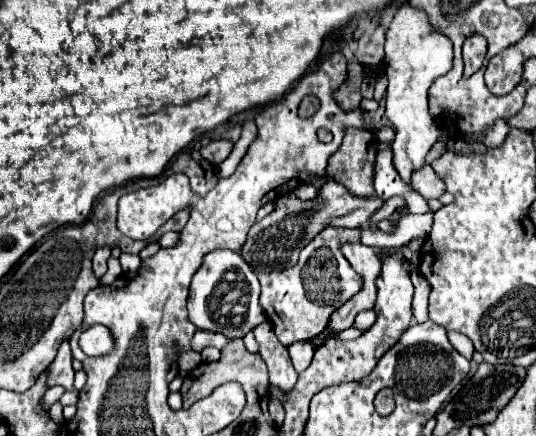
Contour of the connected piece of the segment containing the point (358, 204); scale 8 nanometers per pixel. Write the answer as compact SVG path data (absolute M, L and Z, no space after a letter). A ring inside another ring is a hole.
M328 180L320 190L318 196L312 200L300 200L294 192L282 194L276 198L278 208L266 216L264 220L256 222L242 248L242 258L254 268L262 272L270 270L284 270L296 264L300 248L306 246L322 228L326 226L340 226L340 228L354 228L354 226L366 226L366 220L384 204L380 198L358 198L352 196L342 184Z

